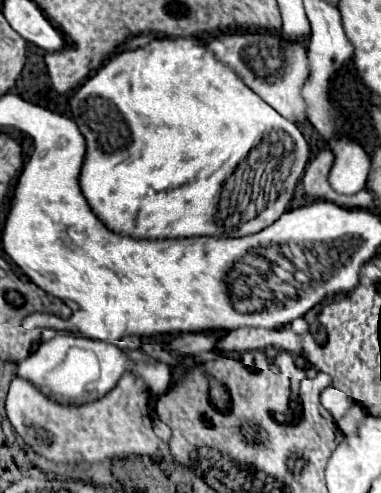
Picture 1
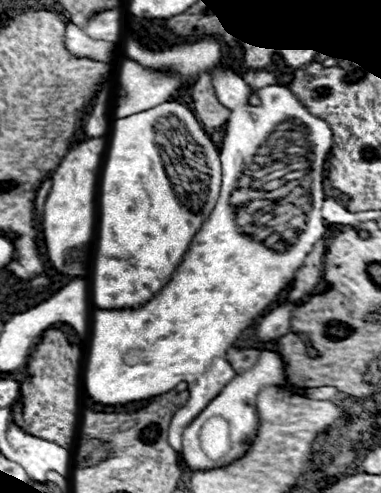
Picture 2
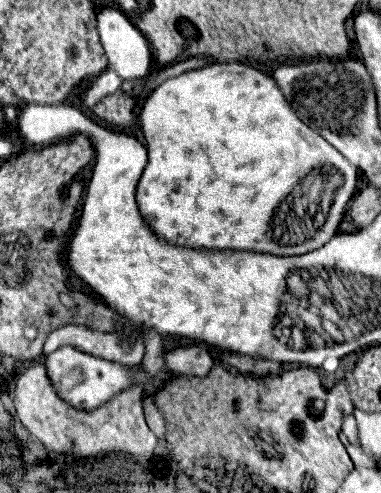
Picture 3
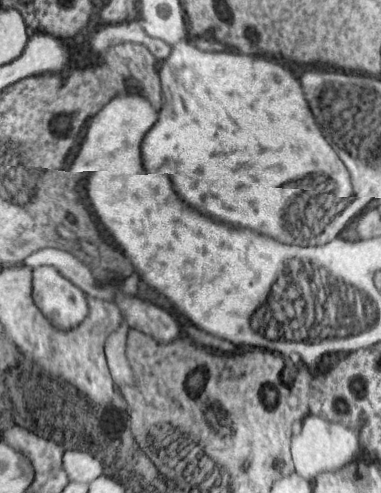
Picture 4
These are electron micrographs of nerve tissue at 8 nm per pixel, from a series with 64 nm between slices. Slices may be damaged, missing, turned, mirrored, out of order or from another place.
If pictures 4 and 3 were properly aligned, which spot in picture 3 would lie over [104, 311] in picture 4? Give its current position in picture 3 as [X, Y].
[128, 371]

